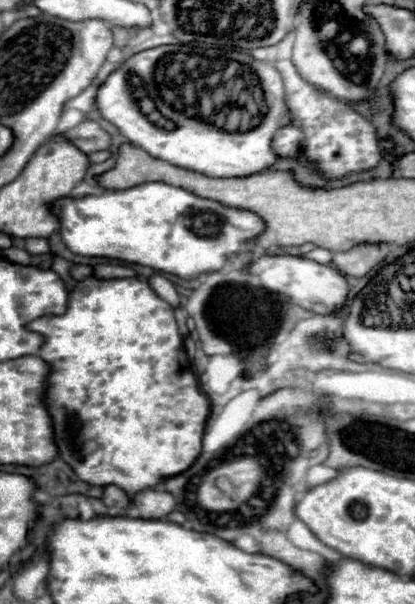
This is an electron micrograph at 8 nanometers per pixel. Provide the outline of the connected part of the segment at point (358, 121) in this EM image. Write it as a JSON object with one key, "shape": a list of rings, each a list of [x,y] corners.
{"shape":[[[278,61],[276,69],[282,75],[286,89],[284,101],[290,111],[290,123],[280,127],[272,139],[272,149],[278,159],[306,159],[312,165],[312,171],[328,181],[370,171],[380,163],[382,155],[378,149],[376,129],[362,113],[308,85],[298,75],[292,61]]]}

